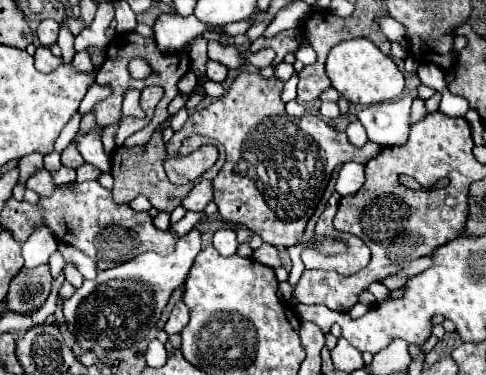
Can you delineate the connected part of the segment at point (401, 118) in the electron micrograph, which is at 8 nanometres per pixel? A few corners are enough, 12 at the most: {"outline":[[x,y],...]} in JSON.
{"outline":[[412,97],[364,107],[358,119],[382,147],[404,145]]}

